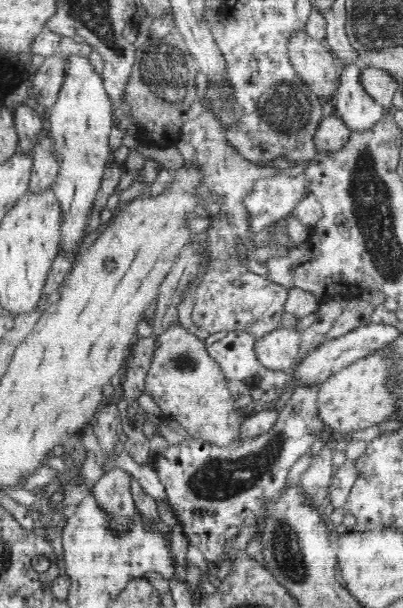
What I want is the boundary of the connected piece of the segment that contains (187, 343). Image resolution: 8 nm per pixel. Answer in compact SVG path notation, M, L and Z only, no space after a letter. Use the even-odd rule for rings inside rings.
M178 322L172 324L157 337L157 349L145 378L145 392L154 399L161 410L162 415L159 415L159 419L162 423L179 423L179 427L186 428L190 436L201 439L208 446L226 446L240 437L243 417L235 410L234 399L225 381L223 370L219 363L211 359L206 344L195 337L193 331L185 329Z

